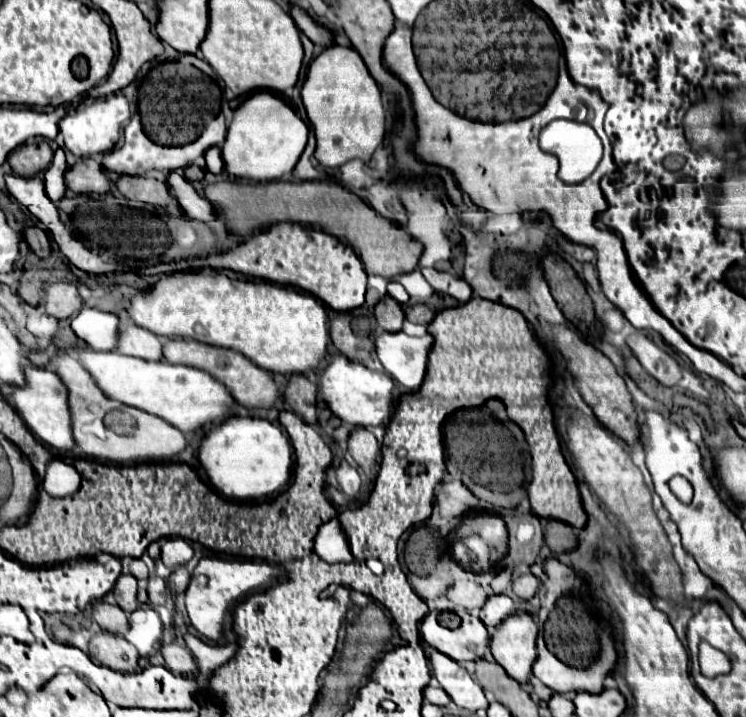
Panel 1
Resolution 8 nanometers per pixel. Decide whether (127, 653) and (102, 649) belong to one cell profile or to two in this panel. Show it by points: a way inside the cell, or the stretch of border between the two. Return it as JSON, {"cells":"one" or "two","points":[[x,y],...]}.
{"cells":"one","points":[[116,648]]}

